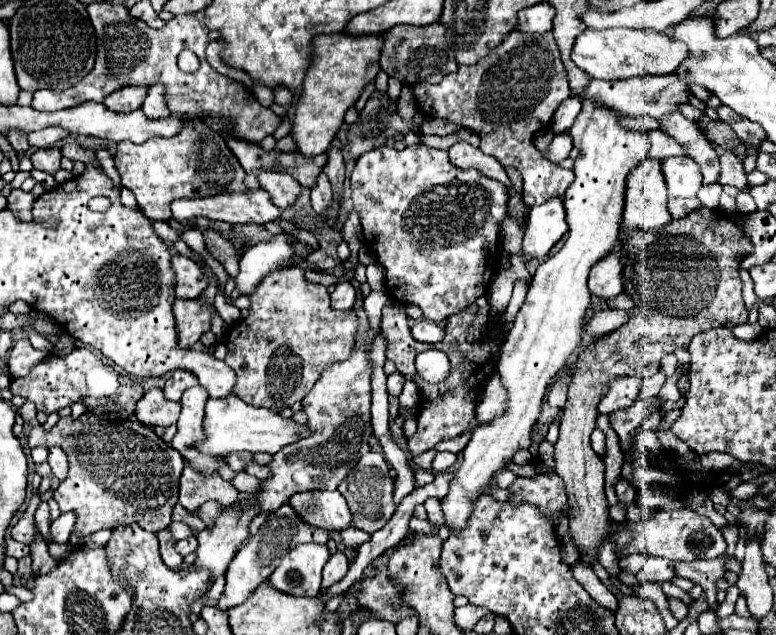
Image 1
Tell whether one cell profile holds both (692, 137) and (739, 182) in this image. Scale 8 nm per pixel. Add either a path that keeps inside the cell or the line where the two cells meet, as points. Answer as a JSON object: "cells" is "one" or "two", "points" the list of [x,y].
{"cells":"two","points":[[710,142],[711,146],[713,146],[713,148],[717,151],[720,160],[720,176],[718,183]]}

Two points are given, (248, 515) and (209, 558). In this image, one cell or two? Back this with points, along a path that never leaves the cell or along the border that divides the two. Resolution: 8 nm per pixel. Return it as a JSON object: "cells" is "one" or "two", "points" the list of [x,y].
{"cells":"one","points":[[229,536],[212,556]]}

